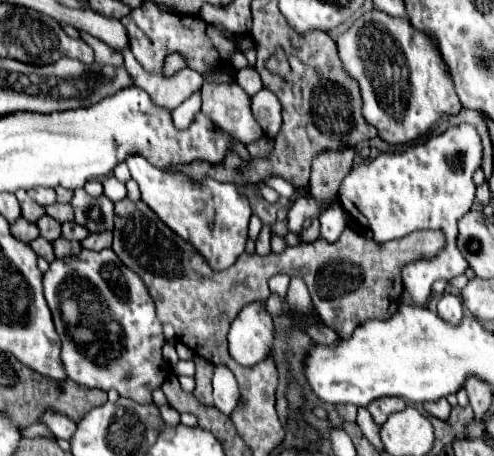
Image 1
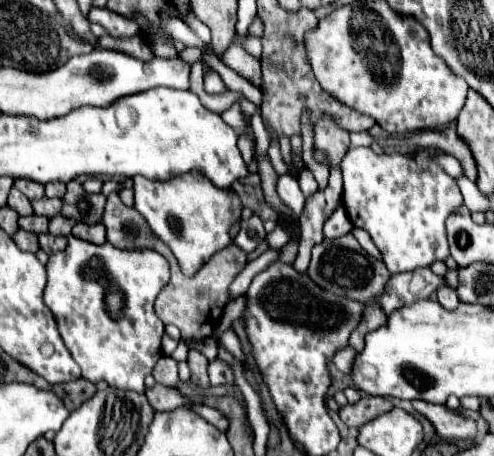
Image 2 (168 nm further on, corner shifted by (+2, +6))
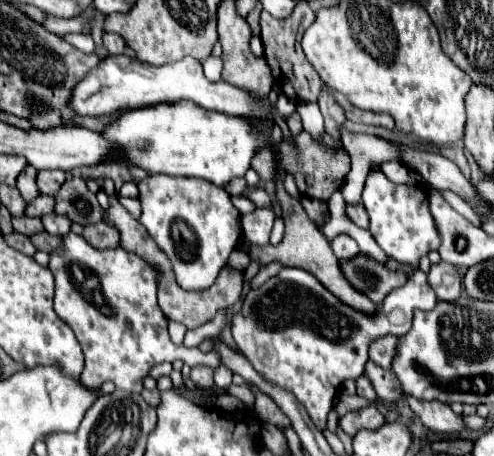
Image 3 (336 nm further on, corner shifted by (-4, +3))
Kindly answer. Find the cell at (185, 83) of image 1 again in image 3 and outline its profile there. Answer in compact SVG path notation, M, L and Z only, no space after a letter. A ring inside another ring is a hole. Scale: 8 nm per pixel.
M68 33L61 35L61 37L66 42L68 42L69 44L73 45L74 47L86 54L93 53L95 50L95 43L90 34Z

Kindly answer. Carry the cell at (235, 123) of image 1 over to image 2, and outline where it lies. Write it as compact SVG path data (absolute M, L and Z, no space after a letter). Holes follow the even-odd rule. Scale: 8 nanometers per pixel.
M210 72L208 76L204 76L204 90L206 90L208 94L222 94L222 92L226 92L228 88L226 88L226 84L222 82L222 78L220 78L218 72Z

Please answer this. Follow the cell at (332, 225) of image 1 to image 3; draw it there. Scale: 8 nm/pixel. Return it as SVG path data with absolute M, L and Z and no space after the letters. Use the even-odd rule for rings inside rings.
M338 235L334 241L332 241L332 251L334 255L338 257L338 261L350 261L352 257L358 257L360 255L360 249L358 249L358 243L348 237L348 235Z

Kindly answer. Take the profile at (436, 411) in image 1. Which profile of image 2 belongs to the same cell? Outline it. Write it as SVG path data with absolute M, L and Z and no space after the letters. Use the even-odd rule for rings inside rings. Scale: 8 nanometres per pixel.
M414 400L412 404L422 416L426 416L434 424L440 438L444 440L474 440L476 438L478 430L474 420L464 418L462 414L452 412L440 404L430 404L422 400Z

